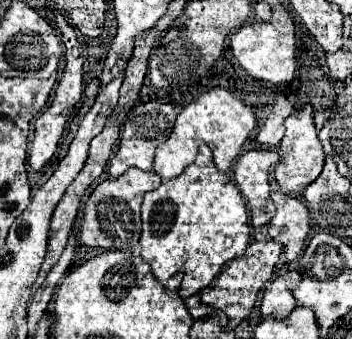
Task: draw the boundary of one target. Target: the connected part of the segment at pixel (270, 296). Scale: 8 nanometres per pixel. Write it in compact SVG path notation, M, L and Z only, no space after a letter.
M289 271L289 273L277 277L275 281L267 283L265 293L263 293L263 301L261 301L263 317L275 315L275 317L283 319L285 315L289 315L293 311L297 301L295 301L289 287L297 287L299 279L301 279L299 271Z

